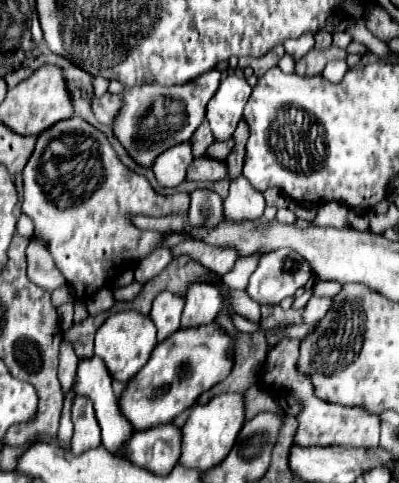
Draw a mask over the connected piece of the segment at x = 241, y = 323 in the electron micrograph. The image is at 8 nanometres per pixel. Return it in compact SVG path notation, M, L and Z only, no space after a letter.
M232 312L232 319L234 320L234 325L240 330L240 332L253 334L261 329L258 323L250 321L234 312Z

